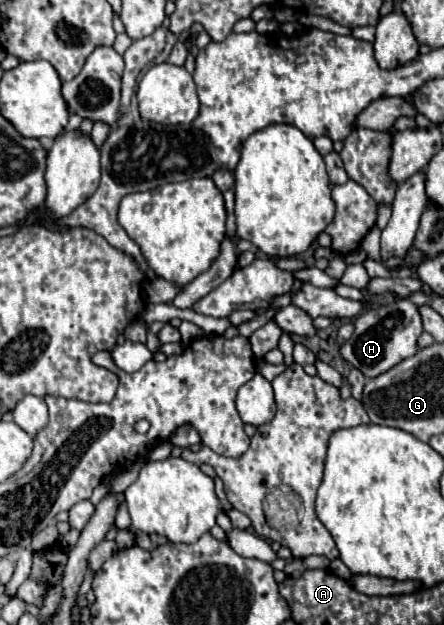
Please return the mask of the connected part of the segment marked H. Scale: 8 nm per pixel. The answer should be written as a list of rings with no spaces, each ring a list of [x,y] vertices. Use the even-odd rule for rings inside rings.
[[[398,299],[390,305],[368,309],[362,315],[354,317],[354,333],[352,337],[340,345],[340,357],[350,367],[358,369],[364,377],[374,379],[386,371],[390,371],[400,361],[418,353],[418,337],[422,333],[420,313],[414,303],[408,299]]]

